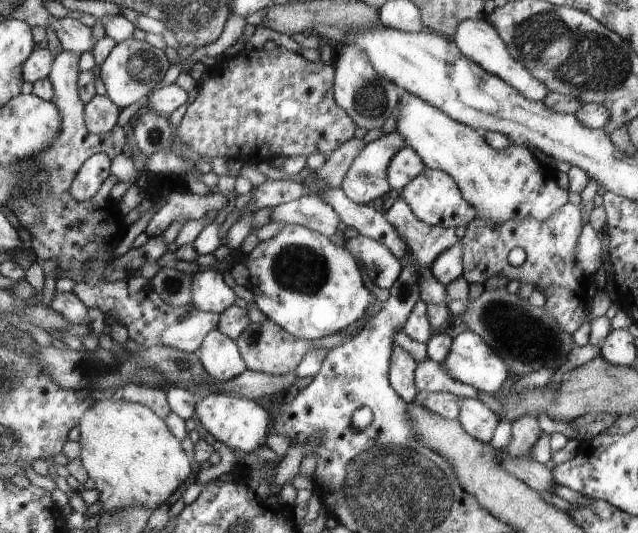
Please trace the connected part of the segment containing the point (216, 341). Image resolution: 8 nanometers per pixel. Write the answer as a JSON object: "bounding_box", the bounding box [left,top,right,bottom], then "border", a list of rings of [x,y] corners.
{"bounding_box":[197,328,248,382],"border":[[[216,328],[197,349],[204,369],[217,382],[227,382],[244,373],[248,367],[237,342]]]}

